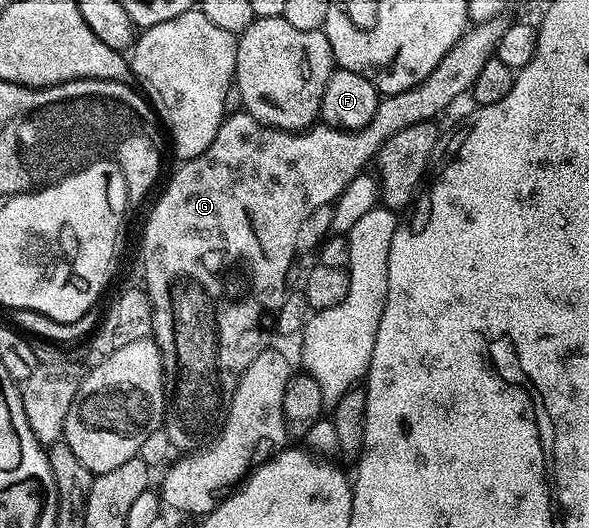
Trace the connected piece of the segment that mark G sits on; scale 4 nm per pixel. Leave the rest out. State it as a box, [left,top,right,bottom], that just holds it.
[142,20,503,450]

